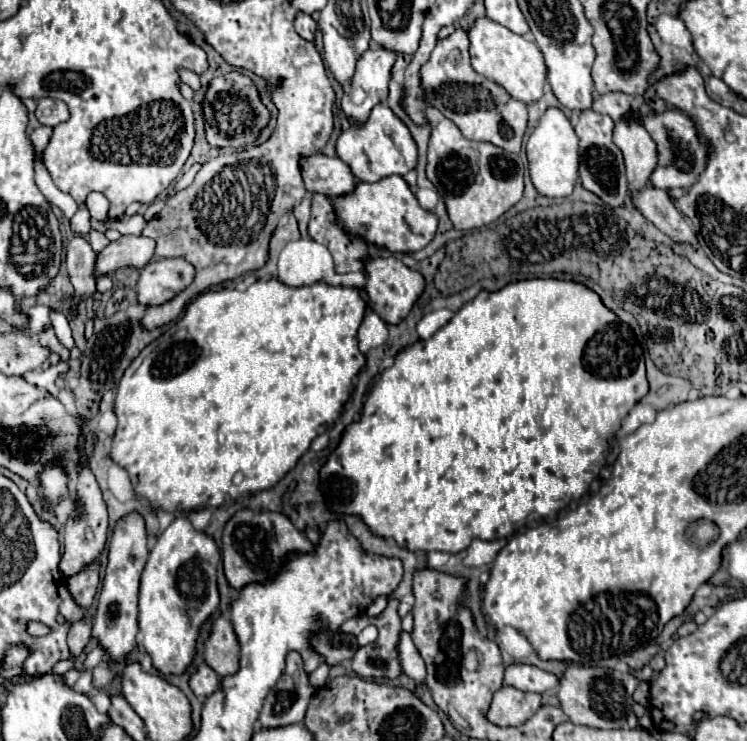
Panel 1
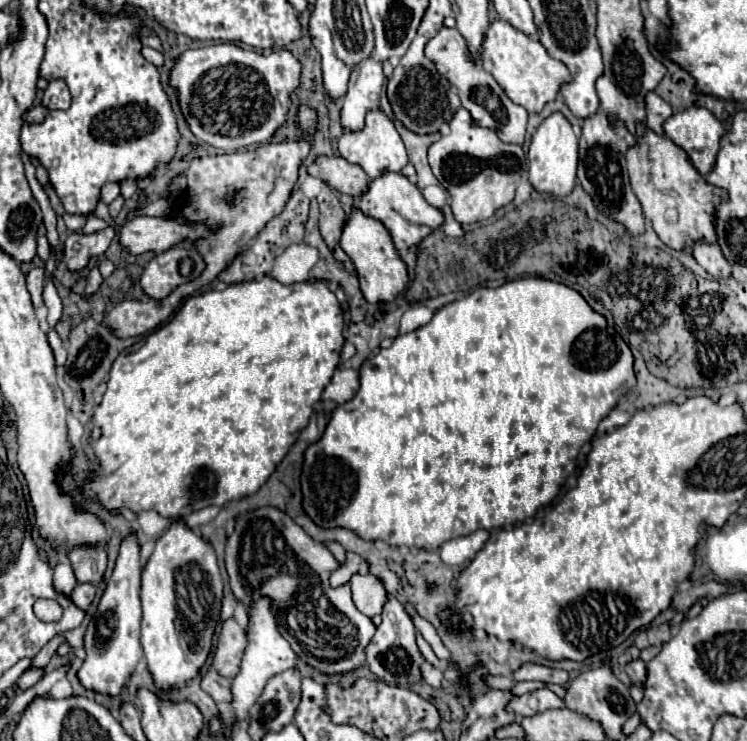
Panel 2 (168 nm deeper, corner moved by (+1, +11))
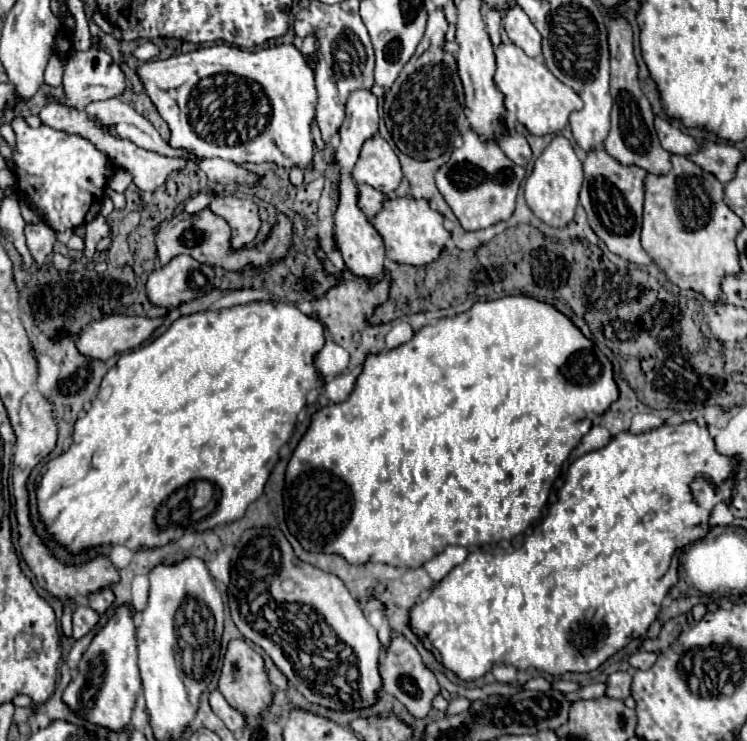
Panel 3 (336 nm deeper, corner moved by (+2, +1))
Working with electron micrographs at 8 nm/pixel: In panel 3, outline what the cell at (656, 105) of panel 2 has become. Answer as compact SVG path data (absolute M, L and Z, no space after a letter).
M656 118L656 132L658 132L658 136L660 136L662 146L664 146L668 152L672 152L672 154L684 154L684 156L688 156L688 154L698 152L698 148L700 148L698 142L696 142L692 136L684 134L684 132L678 130L676 126L672 126L668 120Z

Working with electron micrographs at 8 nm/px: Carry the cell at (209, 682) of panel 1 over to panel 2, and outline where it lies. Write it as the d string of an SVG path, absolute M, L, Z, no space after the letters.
M209 668L201 680L201 688L215 700L215 702L229 702L231 700L231 680L223 678L217 670Z

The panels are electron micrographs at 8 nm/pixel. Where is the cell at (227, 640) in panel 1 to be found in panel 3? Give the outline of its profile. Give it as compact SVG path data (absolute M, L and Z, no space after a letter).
M232 640L228 644L228 650L226 650L222 662L224 662L222 674L220 674L220 682L218 682L218 690L222 692L222 696L228 700L228 704L232 708L236 708L240 714L244 714L244 718L262 716L262 712L268 710L268 706L272 704L272 698L274 698L274 690L268 680L268 672L266 672L262 656L258 652L254 652L244 640Z

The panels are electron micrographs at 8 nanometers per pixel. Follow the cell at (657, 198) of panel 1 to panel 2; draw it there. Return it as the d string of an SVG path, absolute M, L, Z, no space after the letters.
M695 240L695 244L691 246L691 254L695 256L695 260L715 278L719 276L729 276L731 274L731 266L729 262L721 256L721 250L717 248L717 244L711 244L707 240Z

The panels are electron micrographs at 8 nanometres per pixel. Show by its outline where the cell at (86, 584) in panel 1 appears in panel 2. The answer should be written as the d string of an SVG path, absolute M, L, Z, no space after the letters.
M77 582L77 586L71 592L71 600L79 608L83 608L83 610L89 608L89 604L91 604L93 598L95 598L95 586L93 584L81 584L81 582Z

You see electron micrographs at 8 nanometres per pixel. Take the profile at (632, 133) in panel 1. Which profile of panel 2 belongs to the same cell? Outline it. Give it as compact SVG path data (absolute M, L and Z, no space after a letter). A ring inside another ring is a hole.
M637 124L635 130L635 144L627 150L627 168L633 192L637 194L643 214L653 222L655 232L659 238L675 248L675 250L689 250L693 240L705 238L715 242L713 232L713 208L725 200L725 192L705 184L703 176L689 164L685 152L681 152L669 138L657 136L653 130L643 128ZM667 210L677 212L677 222L667 220Z

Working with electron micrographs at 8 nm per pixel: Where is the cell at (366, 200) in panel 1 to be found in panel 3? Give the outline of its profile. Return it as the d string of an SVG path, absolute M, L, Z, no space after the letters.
M410 196L388 198L384 210L370 222L384 240L386 256L398 264L426 266L434 262L450 238L450 232L444 228L444 216L438 210L432 210L428 200L414 200Z

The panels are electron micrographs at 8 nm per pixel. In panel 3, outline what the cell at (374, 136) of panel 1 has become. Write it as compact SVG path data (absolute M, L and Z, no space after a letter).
M374 136L364 142L352 176L358 184L368 184L384 194L392 194L402 180L402 168L390 144Z

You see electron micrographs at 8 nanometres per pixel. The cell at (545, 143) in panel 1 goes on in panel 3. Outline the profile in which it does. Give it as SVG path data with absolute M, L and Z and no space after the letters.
M556 136L550 146L538 156L530 178L526 180L526 202L530 210L548 226L564 228L572 222L578 206L578 192L582 188L582 162L578 160L572 144L564 136Z

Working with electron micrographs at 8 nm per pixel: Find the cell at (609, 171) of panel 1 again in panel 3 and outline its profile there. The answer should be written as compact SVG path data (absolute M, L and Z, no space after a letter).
M602 148L592 150L584 162L584 186L580 192L580 204L586 210L588 224L594 234L608 246L616 256L634 262L650 264L652 258L640 246L640 228L642 228L642 204L644 204L644 170L638 166L620 166L612 156Z

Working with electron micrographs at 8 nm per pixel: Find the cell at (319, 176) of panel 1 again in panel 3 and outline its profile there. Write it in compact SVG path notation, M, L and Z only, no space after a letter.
M358 186L360 190L360 198L358 198L358 206L360 210L368 216L368 220L372 220L384 206L384 202L388 200L388 196L384 196L382 192L378 192L376 188L372 186Z

